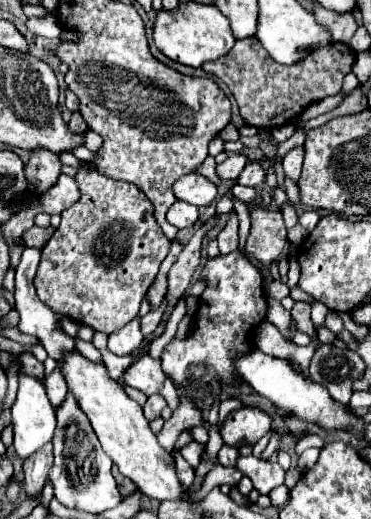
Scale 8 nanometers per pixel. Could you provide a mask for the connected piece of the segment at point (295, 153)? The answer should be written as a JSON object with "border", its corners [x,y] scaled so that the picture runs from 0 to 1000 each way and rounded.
{"border":[[[792,285],[792,289],[782,289],[782,293],[765,301],[765,308],[760,308],[765,331],[771,331],[776,343],[787,343],[792,351],[809,343],[814,304],[819,304],[819,289],[814,289],[814,285]]]}

